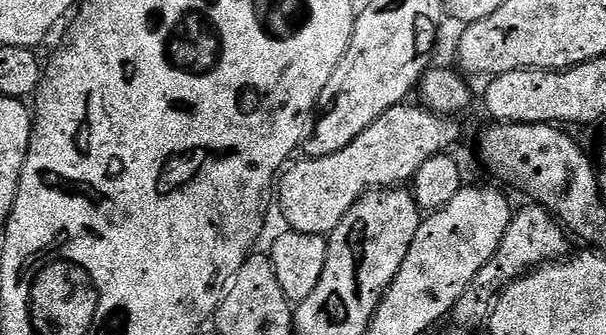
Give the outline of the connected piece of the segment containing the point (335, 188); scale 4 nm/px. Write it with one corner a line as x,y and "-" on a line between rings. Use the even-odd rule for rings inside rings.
412,104
395,105
390,107
390,111
378,115
378,119
374,119
374,123
370,123
370,127
366,127
366,131
362,131
354,143
342,147
342,151
334,151
334,155
325,157
308,157
300,162
297,160
283,170
278,181
280,213
291,232
327,237
336,230
338,223
342,223
346,211
350,211
350,207
354,207
354,203
358,203
358,199
365,193
370,193
373,189
407,186
418,167
426,163
426,159
434,159
434,155
439,153
448,153
451,145
459,143
460,125
456,122
459,120
448,115
440,116
419,104

